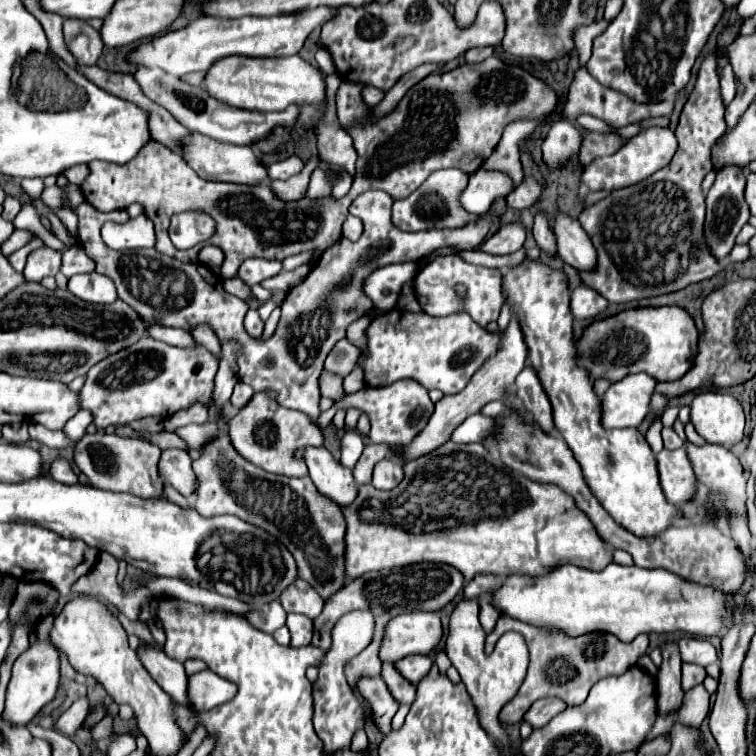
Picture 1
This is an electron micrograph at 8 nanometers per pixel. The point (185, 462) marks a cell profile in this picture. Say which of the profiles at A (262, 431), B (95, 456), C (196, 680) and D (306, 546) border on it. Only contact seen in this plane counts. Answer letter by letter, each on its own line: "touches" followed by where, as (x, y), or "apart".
A: apart
B: touches (158, 470)
C: apart
D: touches (193, 470)

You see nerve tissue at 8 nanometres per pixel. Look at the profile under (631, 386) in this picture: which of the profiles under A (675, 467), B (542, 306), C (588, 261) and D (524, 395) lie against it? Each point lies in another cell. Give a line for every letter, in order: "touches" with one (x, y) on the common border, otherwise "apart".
A: apart
B: touches (612, 428)
C: apart
D: apart

